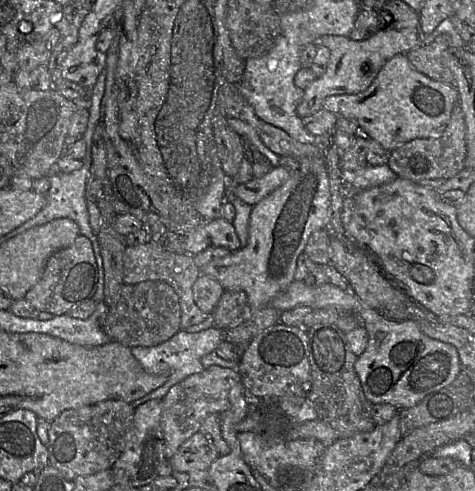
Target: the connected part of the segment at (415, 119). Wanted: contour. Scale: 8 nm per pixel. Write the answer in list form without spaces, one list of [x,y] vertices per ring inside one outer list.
[[[397,54],[385,62],[366,90],[329,96],[322,107],[337,117],[355,121],[363,134],[392,151],[410,140],[440,132],[447,125],[458,100],[459,93],[454,85],[429,78],[412,66],[406,54]]]

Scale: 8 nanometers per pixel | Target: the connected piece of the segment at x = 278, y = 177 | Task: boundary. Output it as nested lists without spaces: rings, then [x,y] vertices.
[[[278,165],[261,178],[253,178],[245,184],[233,184],[230,193],[245,203],[254,206],[280,187],[290,174],[290,169]]]

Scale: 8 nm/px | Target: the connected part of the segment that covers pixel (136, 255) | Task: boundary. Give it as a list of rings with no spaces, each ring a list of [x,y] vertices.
[[[152,241],[137,246],[129,246],[125,249],[123,263],[124,284],[162,281],[170,285],[179,298],[181,330],[186,330],[190,326],[203,322],[210,315],[201,311],[193,299],[193,284],[200,274],[200,269],[196,266],[192,255],[170,252]]]

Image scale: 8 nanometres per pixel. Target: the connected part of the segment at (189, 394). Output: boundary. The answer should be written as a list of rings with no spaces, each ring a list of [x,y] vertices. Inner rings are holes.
[[[210,366],[202,372],[190,375],[172,386],[162,398],[161,428],[165,439],[165,458],[170,460],[181,444],[199,429],[209,414],[222,414],[229,408],[231,388],[241,381],[235,370]]]

